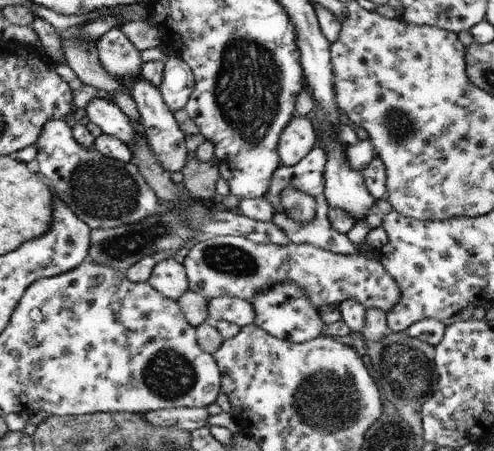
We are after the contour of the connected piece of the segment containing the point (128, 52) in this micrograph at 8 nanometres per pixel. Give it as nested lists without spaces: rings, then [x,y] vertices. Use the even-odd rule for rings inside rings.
[[[119,27],[111,28],[105,32],[97,41],[96,46],[98,49],[99,63],[108,71],[110,76],[115,79],[134,78],[141,75],[142,65],[144,64],[141,59],[140,51],[125,37],[125,34]]]

